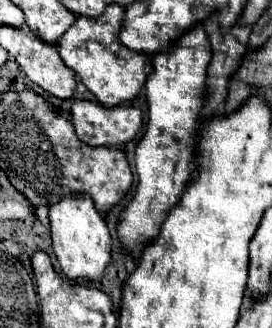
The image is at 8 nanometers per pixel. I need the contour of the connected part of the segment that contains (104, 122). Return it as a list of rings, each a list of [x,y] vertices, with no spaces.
[[[74,101],[72,123],[78,133],[78,139],[90,147],[124,147],[136,137],[142,127],[142,111],[132,105],[118,105],[106,109],[96,101]]]

